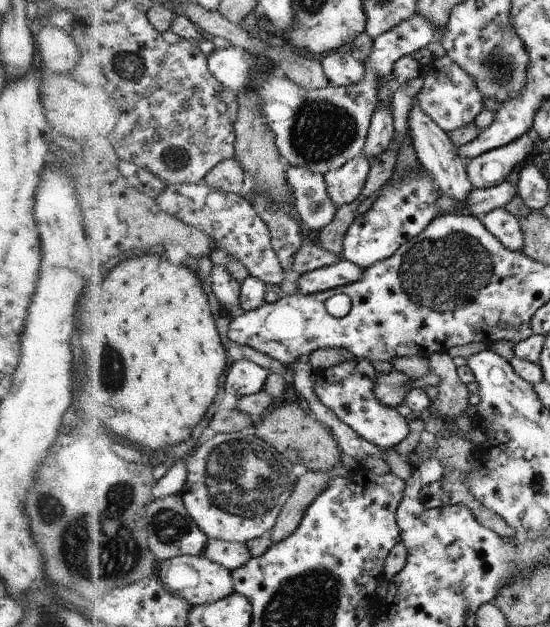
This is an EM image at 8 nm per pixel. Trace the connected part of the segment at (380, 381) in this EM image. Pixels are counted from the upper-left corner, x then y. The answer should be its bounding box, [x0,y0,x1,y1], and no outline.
[374,368,412,406]

